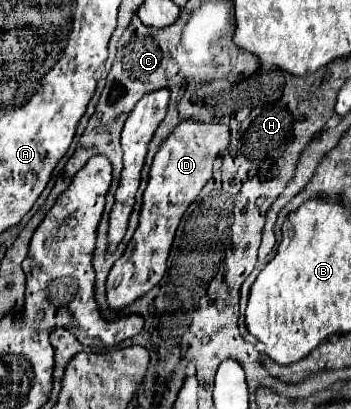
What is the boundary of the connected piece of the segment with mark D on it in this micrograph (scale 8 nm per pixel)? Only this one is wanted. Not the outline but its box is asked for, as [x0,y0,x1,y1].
[105,118,229,310]

